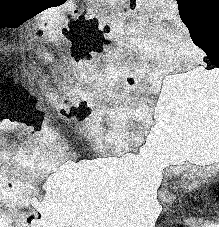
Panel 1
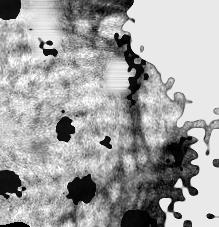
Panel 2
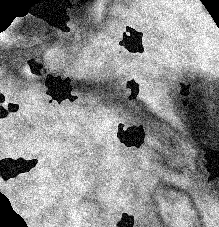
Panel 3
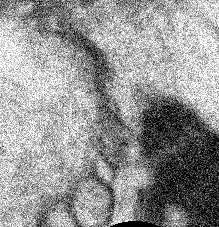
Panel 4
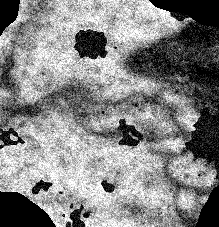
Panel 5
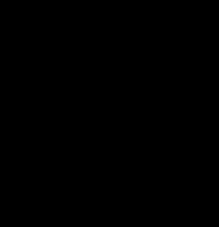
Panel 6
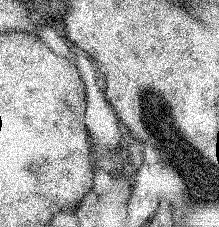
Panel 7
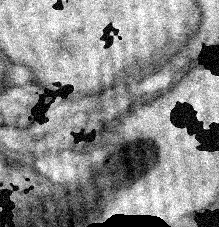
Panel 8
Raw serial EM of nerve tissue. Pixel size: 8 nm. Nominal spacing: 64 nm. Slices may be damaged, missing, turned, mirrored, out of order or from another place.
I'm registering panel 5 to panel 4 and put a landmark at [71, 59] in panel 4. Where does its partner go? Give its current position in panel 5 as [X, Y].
[64, 114]

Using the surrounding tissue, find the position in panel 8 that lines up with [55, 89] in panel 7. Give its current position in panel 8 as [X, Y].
[133, 54]

